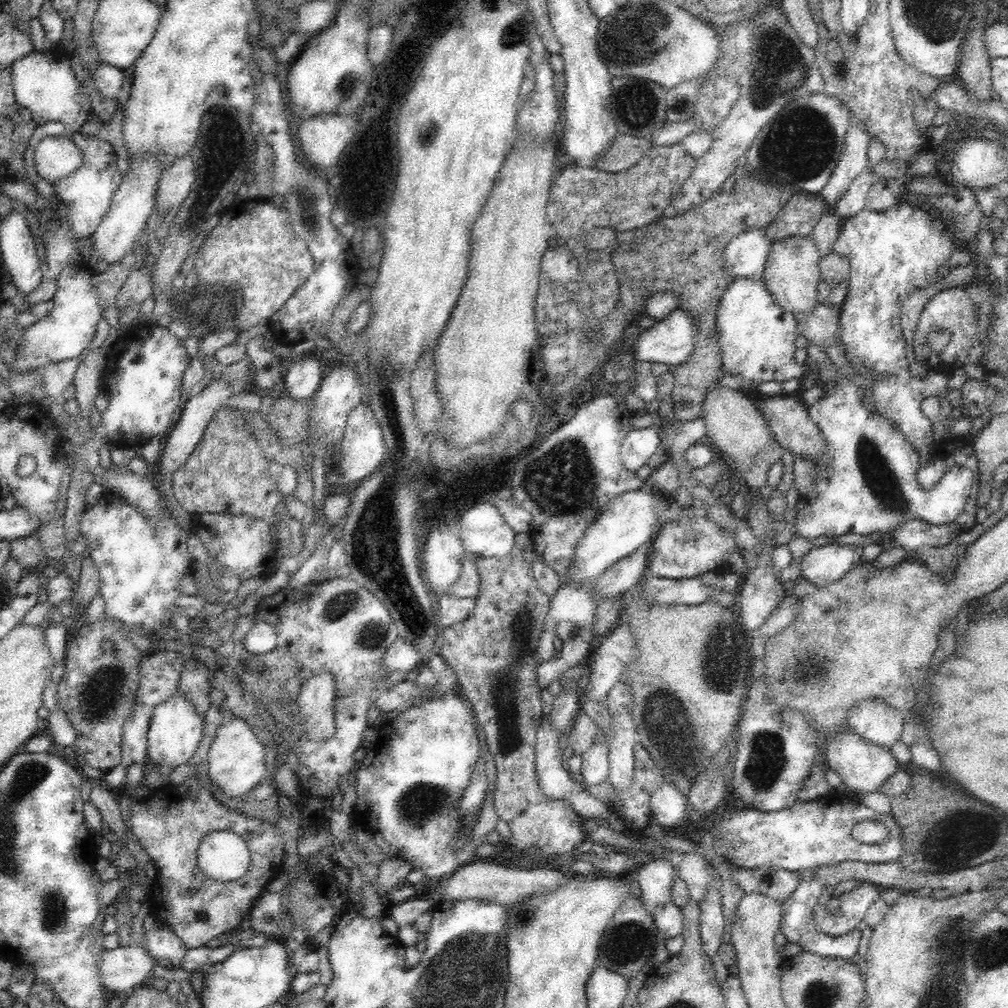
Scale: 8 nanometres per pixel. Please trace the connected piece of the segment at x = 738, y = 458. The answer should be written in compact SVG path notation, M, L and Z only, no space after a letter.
M719 383L712 387L704 400L702 412L704 423L706 423L706 434L716 450L720 450L724 456L734 460L734 468L742 471L764 451L766 442L770 440L770 428L756 408L754 400L744 396L741 390L724 388Z

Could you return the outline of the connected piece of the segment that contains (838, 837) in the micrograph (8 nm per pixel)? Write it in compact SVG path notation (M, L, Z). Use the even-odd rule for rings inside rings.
M834 788L825 796L810 801L796 801L790 808L764 812L743 807L731 813L730 818L716 822L719 834L731 848L734 865L748 870L777 867L784 870L810 870L815 867L839 864L844 860L861 860L868 863L884 863L899 860L903 851L901 828L890 812L880 814L860 804L853 792ZM864 820L879 820L889 830L886 840L876 844L864 844L852 838L855 824Z

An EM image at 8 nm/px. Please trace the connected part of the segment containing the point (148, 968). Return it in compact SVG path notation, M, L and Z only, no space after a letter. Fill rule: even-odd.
M131 945L105 950L98 960L98 973L102 987L120 994L128 988L148 983L152 975L154 962L145 948Z

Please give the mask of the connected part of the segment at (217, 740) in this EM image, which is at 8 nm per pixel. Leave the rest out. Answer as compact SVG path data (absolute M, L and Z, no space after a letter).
M222 710L222 722L207 752L208 780L230 797L244 798L252 787L266 777L264 748L248 721L234 716L229 710Z

